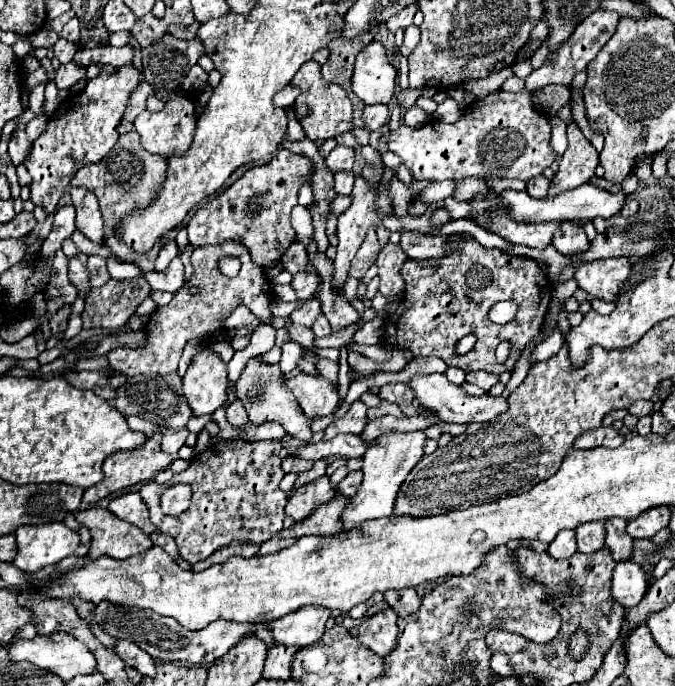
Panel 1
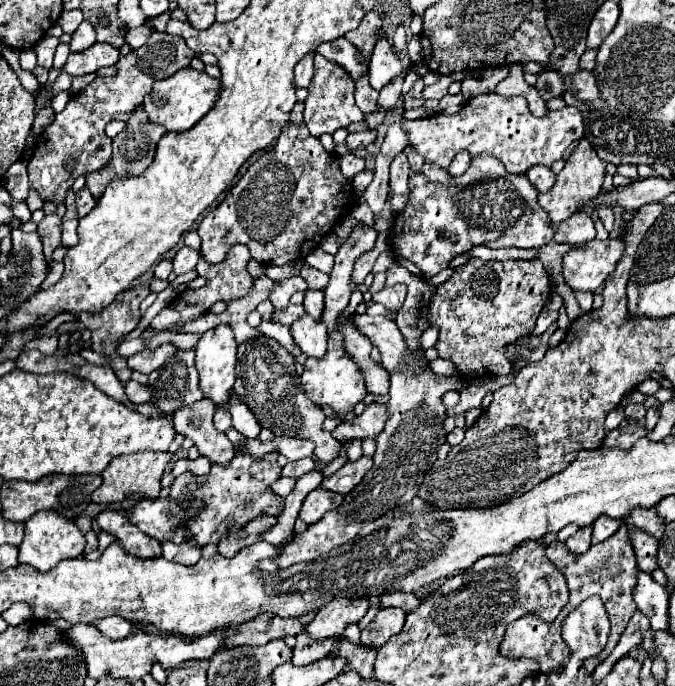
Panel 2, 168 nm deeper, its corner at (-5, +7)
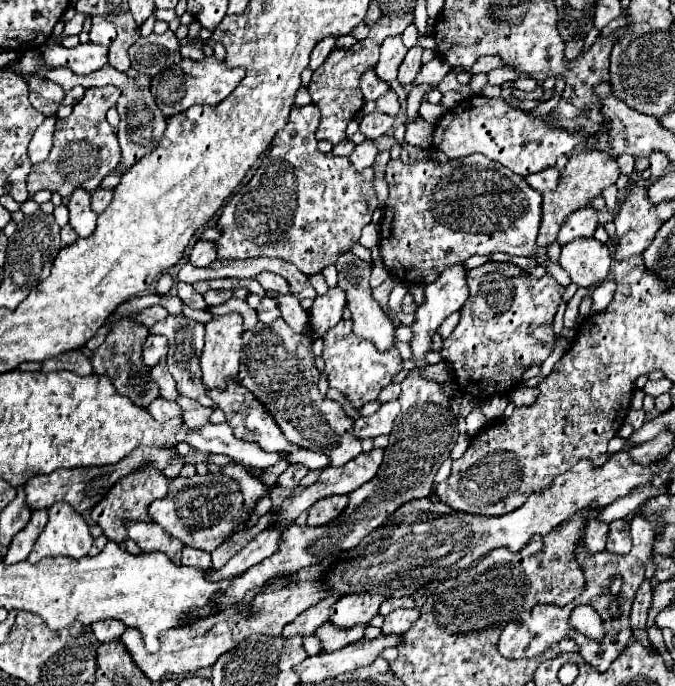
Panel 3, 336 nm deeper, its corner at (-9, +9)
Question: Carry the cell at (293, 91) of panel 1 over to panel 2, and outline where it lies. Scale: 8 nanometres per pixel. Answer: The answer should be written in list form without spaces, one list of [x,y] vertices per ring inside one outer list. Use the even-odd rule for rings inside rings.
[[[314,52],[306,54],[306,56],[302,58],[302,62],[296,64],[296,86],[298,86],[298,88],[308,88],[312,76],[314,76],[314,66],[312,66],[312,62],[314,62]]]

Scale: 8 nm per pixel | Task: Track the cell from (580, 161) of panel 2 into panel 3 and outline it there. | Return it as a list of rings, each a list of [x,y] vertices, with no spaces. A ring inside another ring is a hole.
[[[584,150],[576,156],[570,156],[566,168],[560,174],[560,184],[556,190],[542,194],[542,224],[540,224],[540,234],[538,234],[538,246],[548,246],[556,240],[558,230],[562,226],[562,222],[566,220],[568,214],[572,214],[574,210],[586,206],[590,200],[594,200],[596,196],[602,194],[602,190],[610,184],[616,182],[616,178],[620,176],[618,164],[612,156],[608,156],[602,150]]]

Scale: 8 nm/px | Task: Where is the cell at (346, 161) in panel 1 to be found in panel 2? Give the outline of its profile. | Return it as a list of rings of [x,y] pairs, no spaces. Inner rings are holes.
[[[368,128],[364,132],[352,132],[352,134],[348,134],[346,144],[348,144],[348,148],[356,150],[356,148],[366,148],[374,140],[376,140],[376,130],[370,130]]]

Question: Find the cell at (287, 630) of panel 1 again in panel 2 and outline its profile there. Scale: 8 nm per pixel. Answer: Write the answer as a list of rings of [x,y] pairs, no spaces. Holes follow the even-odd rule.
[[[334,598],[318,610],[306,632],[316,640],[342,636],[348,624],[358,624],[370,608],[368,598]]]

